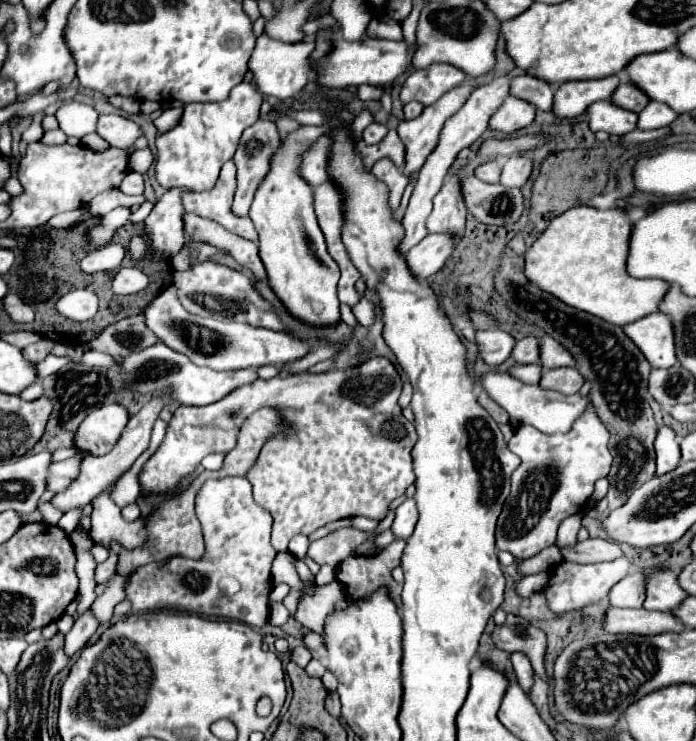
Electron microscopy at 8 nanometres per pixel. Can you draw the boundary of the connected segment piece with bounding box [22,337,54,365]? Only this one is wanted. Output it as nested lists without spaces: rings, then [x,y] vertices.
[[[42,337],[37,343],[26,347],[26,349],[22,349],[22,353],[24,353],[27,361],[30,361],[33,365],[37,365],[50,353],[53,343],[53,340]]]

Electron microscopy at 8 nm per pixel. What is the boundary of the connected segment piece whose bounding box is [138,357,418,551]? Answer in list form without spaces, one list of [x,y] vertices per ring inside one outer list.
[[[374,357],[362,365],[348,369],[332,369],[326,373],[300,373],[288,377],[272,377],[268,381],[254,381],[254,385],[244,385],[226,395],[224,399],[204,405],[190,407],[180,405],[158,451],[146,461],[138,475],[140,492],[144,496],[175,492],[180,481],[192,475],[200,461],[210,453],[228,453],[236,447],[238,431],[246,417],[250,417],[260,407],[276,407],[291,428],[282,435],[270,437],[260,451],[256,465],[248,471],[248,481],[254,487],[254,501],[264,507],[272,519],[272,547],[276,551],[286,551],[288,541],[296,535],[310,535],[318,527],[342,519],[342,517],[370,517],[384,519],[390,503],[406,493],[406,487],[414,483],[412,471],[412,447],[418,439],[414,423],[406,421],[398,405],[402,391],[402,381],[396,367],[386,357]]]

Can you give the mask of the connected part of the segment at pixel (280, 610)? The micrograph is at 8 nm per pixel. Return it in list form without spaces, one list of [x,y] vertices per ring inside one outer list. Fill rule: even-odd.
[[[271,602],[270,603],[270,614],[268,622],[275,626],[281,627],[283,626],[290,617],[290,612],[286,609],[286,607],[282,603]]]

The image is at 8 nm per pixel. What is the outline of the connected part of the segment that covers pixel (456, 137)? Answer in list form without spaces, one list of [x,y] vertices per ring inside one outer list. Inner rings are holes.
[[[512,69],[510,73],[502,75],[502,77],[496,77],[492,79],[488,85],[482,85],[478,87],[470,97],[468,101],[460,107],[460,111],[456,115],[452,115],[444,129],[442,129],[442,135],[440,135],[440,141],[438,141],[438,147],[430,153],[430,157],[426,159],[426,163],[422,165],[420,173],[418,173],[418,181],[416,181],[416,187],[412,191],[412,197],[410,197],[410,203],[408,203],[408,209],[406,209],[406,215],[402,219],[402,225],[406,229],[406,235],[400,243],[400,251],[402,253],[408,253],[408,249],[412,249],[414,245],[418,245],[426,235],[428,235],[428,229],[426,229],[426,219],[428,215],[432,213],[432,199],[434,195],[440,191],[444,179],[446,179],[446,173],[450,169],[450,165],[454,163],[456,155],[464,149],[464,147],[470,147],[486,129],[488,129],[488,121],[490,117],[498,111],[498,107],[502,105],[502,101],[510,95],[510,81],[514,79],[514,75],[524,75],[526,71],[522,69]]]

